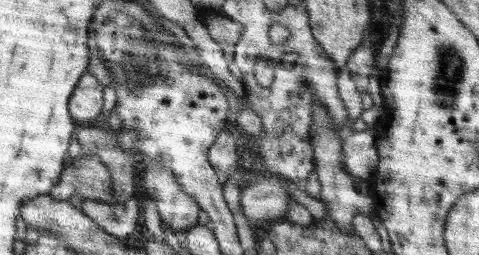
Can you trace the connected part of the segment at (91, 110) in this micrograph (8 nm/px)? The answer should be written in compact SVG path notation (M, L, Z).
M84 73L68 102L69 114L74 121L99 119L103 108L104 87L93 74Z

